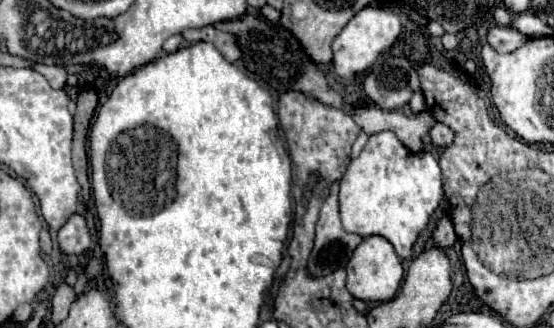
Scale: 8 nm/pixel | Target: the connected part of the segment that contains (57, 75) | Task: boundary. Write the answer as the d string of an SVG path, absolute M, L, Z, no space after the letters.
M33 64L33 68L43 74L47 78L47 82L53 86L53 88L63 88L65 82L67 82L67 70L65 68L59 68L59 66L43 66L43 64Z

